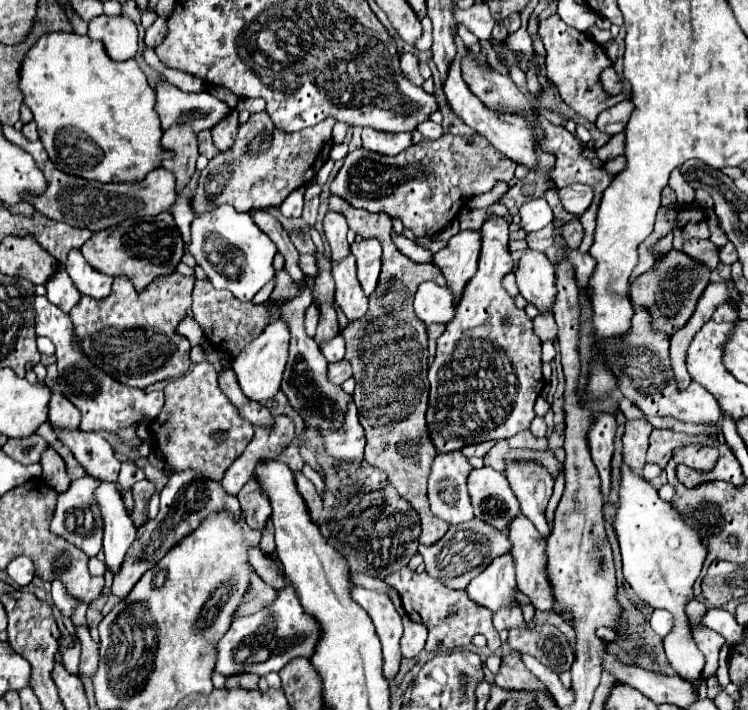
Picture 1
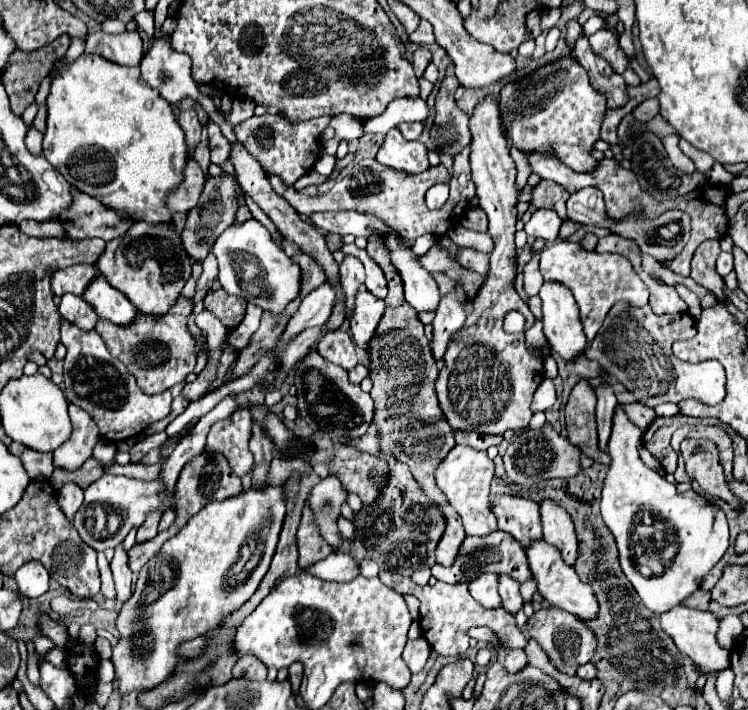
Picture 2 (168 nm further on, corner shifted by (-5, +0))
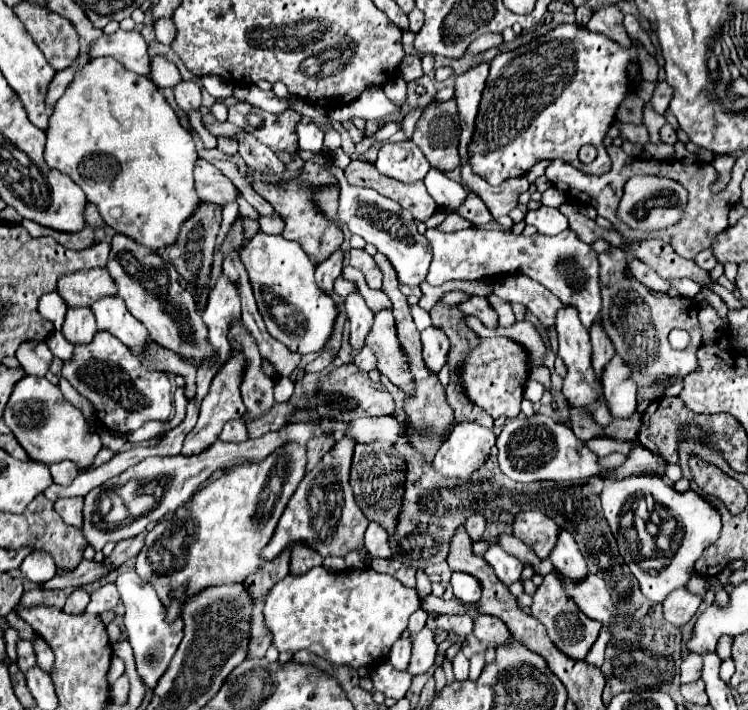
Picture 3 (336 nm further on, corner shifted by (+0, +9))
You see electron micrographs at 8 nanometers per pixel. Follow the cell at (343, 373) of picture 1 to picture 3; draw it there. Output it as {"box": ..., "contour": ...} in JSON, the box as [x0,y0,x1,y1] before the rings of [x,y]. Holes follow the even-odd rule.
{"box":[353,349,377,371],"contour":[[[361,349],[361,351],[353,357],[353,361],[355,361],[355,365],[357,365],[359,369],[363,369],[363,371],[371,371],[371,369],[377,367],[377,359],[373,357],[373,351],[371,351],[371,349]]]}

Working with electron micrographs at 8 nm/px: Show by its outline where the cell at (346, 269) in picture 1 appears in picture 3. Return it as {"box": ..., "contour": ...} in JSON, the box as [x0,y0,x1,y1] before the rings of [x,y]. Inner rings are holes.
{"box":[365,309,413,393],"contour":[[[381,309],[373,313],[373,327],[365,337],[365,345],[375,351],[377,369],[389,377],[391,383],[401,387],[405,393],[413,393],[413,381],[407,371],[405,355],[401,353],[401,345],[397,345],[395,329],[393,329],[393,313],[389,309]]]}

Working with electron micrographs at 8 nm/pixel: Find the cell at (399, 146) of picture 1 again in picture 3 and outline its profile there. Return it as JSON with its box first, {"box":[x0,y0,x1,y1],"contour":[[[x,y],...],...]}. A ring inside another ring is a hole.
{"box":[375,139,431,183],"contour":[[[405,139],[399,143],[385,143],[379,149],[375,167],[387,177],[409,183],[409,181],[423,179],[431,165],[429,161],[425,161],[425,155],[421,153],[421,149],[417,149],[413,141]]]}

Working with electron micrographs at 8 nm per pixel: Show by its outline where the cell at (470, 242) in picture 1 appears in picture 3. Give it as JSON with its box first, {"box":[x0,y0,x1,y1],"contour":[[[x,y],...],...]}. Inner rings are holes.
{"box":[421,327,451,373],"contour":[[[427,327],[421,331],[421,343],[423,343],[423,357],[429,365],[429,371],[439,373],[439,369],[447,363],[447,353],[451,349],[451,343],[447,335],[441,329]]]}

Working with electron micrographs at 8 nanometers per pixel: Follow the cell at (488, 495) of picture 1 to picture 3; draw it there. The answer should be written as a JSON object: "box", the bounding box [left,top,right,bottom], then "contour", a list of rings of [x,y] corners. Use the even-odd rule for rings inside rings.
{"box":[511,511,559,559],"contour":[[[517,511],[513,515],[511,529],[513,535],[529,545],[535,555],[545,559],[549,555],[549,549],[553,549],[559,525],[541,511]]]}

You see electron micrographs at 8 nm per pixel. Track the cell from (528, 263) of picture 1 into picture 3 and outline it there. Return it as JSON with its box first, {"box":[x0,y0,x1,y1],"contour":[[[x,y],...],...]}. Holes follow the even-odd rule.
{"box":[555,305,613,427],"contour":[[[565,305],[563,309],[557,311],[555,315],[555,331],[559,335],[559,349],[557,349],[557,355],[563,359],[565,367],[567,367],[567,377],[563,379],[563,393],[567,397],[567,401],[571,405],[581,405],[581,407],[587,407],[587,411],[597,419],[599,425],[607,427],[613,417],[609,417],[609,411],[607,411],[607,405],[603,401],[603,393],[601,393],[601,387],[595,379],[595,373],[591,369],[591,361],[589,361],[589,353],[591,353],[591,345],[589,345],[589,331],[581,325],[579,321],[579,311],[575,309],[575,305]]]}

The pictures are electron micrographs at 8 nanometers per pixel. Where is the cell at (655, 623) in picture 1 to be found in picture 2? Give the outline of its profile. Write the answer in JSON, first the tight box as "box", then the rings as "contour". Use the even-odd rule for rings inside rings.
{"box":[662,604,731,674],"contour":[[[684,604],[674,606],[672,610],[662,614],[662,630],[670,634],[678,646],[678,650],[686,656],[692,658],[692,662],[702,670],[702,674],[718,674],[722,670],[730,667],[731,652],[722,649],[716,640],[716,630],[718,630],[718,618],[712,612],[702,612],[702,610],[692,610]]]}

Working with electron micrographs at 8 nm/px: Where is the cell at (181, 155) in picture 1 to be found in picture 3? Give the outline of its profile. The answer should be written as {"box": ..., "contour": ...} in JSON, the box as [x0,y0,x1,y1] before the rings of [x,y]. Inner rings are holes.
{"box":[175,81,201,113],"contour":[[[185,81],[175,89],[175,101],[183,113],[197,111],[201,107],[201,87],[193,81]]]}

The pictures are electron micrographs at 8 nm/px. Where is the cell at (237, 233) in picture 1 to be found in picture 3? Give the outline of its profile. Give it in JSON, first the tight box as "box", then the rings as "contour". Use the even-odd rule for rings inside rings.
{"box":[239,231,337,353],"contour":[[[257,231],[245,245],[241,245],[239,259],[247,269],[249,283],[267,331],[297,353],[313,353],[323,349],[331,337],[337,311],[331,297],[317,287],[313,277],[315,267],[305,251],[281,235]]]}

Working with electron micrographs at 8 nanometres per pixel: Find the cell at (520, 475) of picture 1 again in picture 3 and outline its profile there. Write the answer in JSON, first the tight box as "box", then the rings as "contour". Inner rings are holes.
{"box":[549,529,587,581],"contour":[[[561,529],[557,535],[557,543],[553,547],[553,551],[549,553],[551,563],[555,565],[555,569],[559,573],[563,573],[565,577],[579,581],[581,577],[587,575],[587,565],[585,559],[573,539],[573,535],[567,529]]]}

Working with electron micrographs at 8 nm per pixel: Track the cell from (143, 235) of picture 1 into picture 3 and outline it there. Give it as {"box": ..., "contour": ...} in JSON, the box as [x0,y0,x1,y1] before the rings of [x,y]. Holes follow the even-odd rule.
{"box":[107,235,213,361],"contour":[[[113,235],[107,271],[117,285],[119,297],[125,301],[133,317],[137,317],[149,331],[151,339],[165,349],[203,361],[213,355],[207,345],[207,329],[201,315],[195,311],[193,295],[179,285],[179,273],[171,261],[163,261],[161,255],[127,235]]]}

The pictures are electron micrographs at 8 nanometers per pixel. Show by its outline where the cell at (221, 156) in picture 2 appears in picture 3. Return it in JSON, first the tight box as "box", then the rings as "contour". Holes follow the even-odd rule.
{"box":[217,137,237,155],"contour":[[[217,137],[217,149],[225,155],[235,155],[237,153],[237,141],[229,137]]]}

